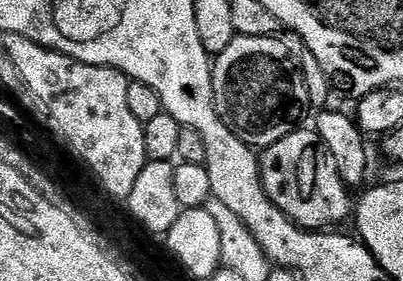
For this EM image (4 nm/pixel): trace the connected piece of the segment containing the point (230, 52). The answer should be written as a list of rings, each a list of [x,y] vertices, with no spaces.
[[[235,36],[233,42],[213,61],[214,105],[220,118],[245,144],[255,150],[271,148],[280,138],[292,134],[310,104],[310,95],[306,85],[306,73],[294,61],[290,48],[281,44],[281,39],[273,36]]]

